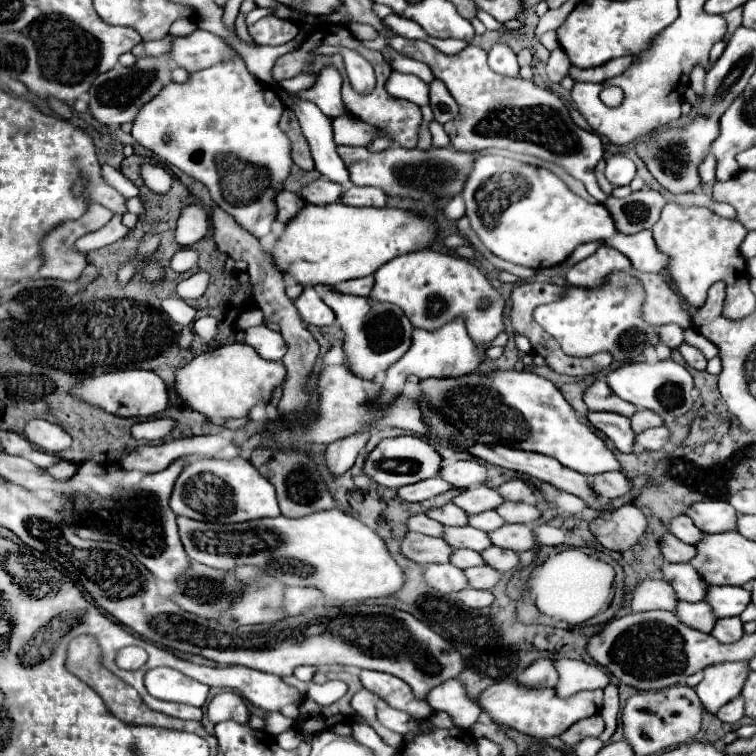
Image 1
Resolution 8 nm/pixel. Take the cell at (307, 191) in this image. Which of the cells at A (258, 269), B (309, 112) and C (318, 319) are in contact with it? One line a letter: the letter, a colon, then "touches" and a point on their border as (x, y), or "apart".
A: apart
B: touches (332, 181)
C: apart

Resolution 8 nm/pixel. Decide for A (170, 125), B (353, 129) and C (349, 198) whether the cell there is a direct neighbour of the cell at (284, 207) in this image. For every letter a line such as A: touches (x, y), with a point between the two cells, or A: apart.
A: touches (276, 204)
B: apart
C: apart

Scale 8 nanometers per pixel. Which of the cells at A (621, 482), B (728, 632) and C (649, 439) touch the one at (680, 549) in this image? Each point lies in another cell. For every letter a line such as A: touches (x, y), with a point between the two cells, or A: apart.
A: apart
B: apart
C: apart

